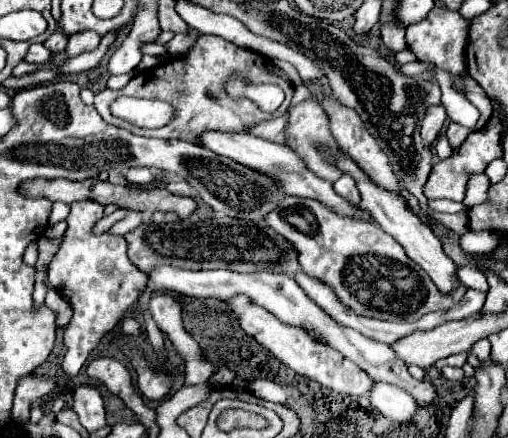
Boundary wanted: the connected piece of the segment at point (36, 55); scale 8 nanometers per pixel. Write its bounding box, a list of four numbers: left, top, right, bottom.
[24,44,54,62]

